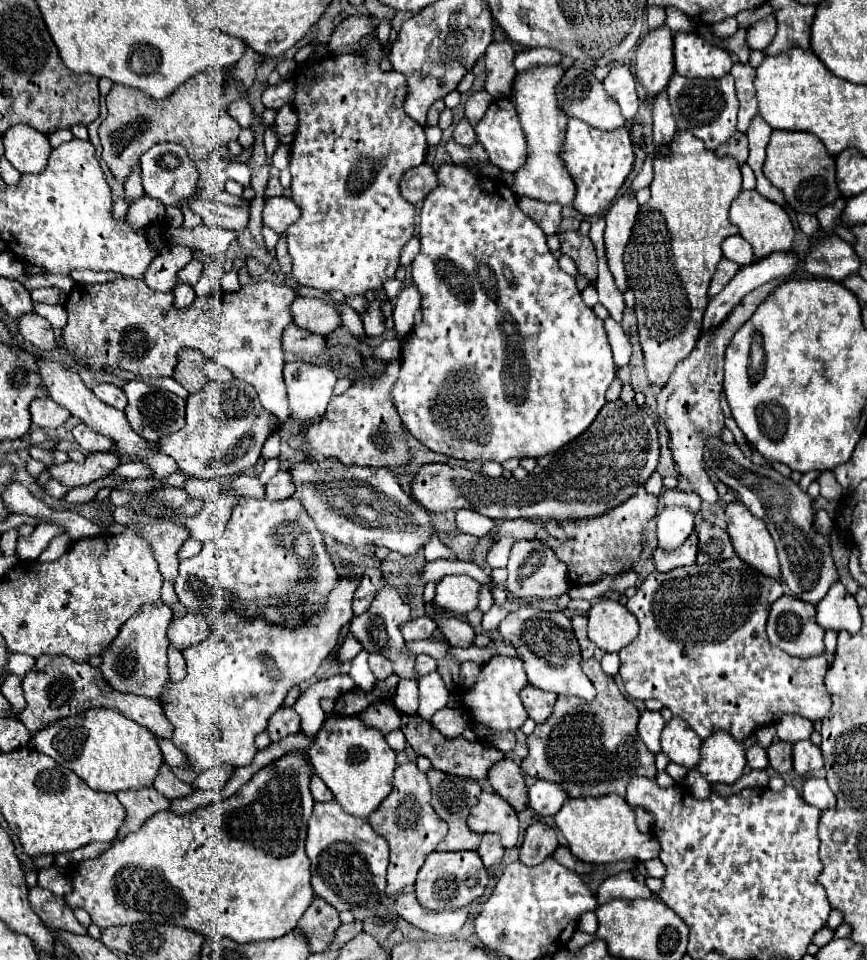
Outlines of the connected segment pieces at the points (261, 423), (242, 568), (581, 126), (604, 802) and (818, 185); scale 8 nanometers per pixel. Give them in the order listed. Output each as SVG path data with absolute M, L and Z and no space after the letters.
M209 381L201 393L189 395L185 429L165 437L159 447L161 453L177 461L179 469L183 469L187 477L233 477L257 463L265 439L279 425L281 421L261 407L255 389L245 381Z
M287 497L285 501L267 501L267 499L243 499L235 509L233 509L233 515L223 531L223 535L219 539L213 539L213 541L205 541L203 543L203 549L199 555L191 557L191 559L183 559L179 563L179 575L175 579L175 593L179 597L179 601L191 609L191 611L207 611L207 613L223 613L223 611L237 611L239 615L243 617L255 617L255 615L265 615L265 619L269 623L283 623L283 625L299 625L303 623L309 613L307 611L313 611L319 607L319 603L325 599L325 595L333 589L333 585L337 583L337 569L333 567L331 559L329 559L329 553L327 553L327 547L325 547L325 541L323 541L323 535L317 531L317 527L313 525L313 519L309 517L309 513L303 509L301 501L297 501L295 497Z
M569 119L567 135L561 145L561 159L577 189L573 209L585 217L603 213L629 177L635 161L633 157L633 143L627 127L619 127L615 131L601 131L581 119Z
M605 795L605 797L583 797L583 799L567 799L565 805L555 815L557 827L563 837L569 841L569 851L585 861L585 863L617 863L623 859L647 861L659 855L657 839L647 833L643 835L635 823L635 811L627 805L623 797Z
M773 131L767 145L763 173L777 189L781 189L793 211L815 215L821 207L841 197L835 179L835 157L827 153L825 145L813 133Z

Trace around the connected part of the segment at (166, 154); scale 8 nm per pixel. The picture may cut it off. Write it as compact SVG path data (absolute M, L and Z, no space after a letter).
M157 143L145 155L141 155L141 177L143 187L149 197L159 199L163 205L177 205L181 197L191 197L197 191L199 171L195 161L189 159L187 149L177 143Z

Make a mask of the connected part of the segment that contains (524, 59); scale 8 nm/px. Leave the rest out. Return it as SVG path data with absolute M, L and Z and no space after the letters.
M529 49L523 53L515 55L515 67L521 73L521 69L529 69L531 65L551 65L551 63L561 63L563 61L563 53L555 51L555 49Z

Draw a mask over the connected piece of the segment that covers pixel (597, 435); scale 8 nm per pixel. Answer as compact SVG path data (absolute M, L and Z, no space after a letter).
M635 401L605 403L597 421L575 441L559 449L543 473L531 473L523 481L493 479L471 473L465 467L443 463L423 465L411 485L411 495L431 513L473 509L489 519L517 517L579 521L601 517L637 493L659 463L659 433L653 419Z

